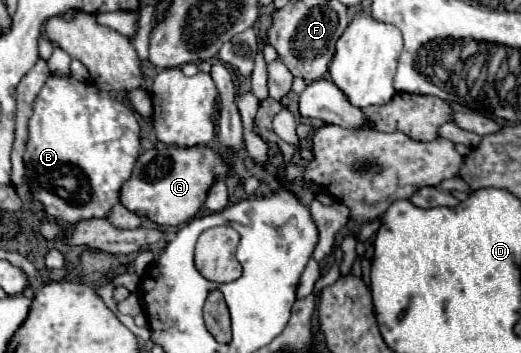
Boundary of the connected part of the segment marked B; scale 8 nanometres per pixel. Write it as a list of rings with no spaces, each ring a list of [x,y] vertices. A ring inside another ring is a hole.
[[[73,77],[47,79],[33,105],[33,115],[29,119],[29,141],[23,161],[31,193],[45,205],[45,211],[51,219],[61,225],[77,225],[85,219],[109,217],[113,207],[119,203],[121,187],[129,181],[139,153],[141,127],[131,107],[89,81],[77,81]]]

